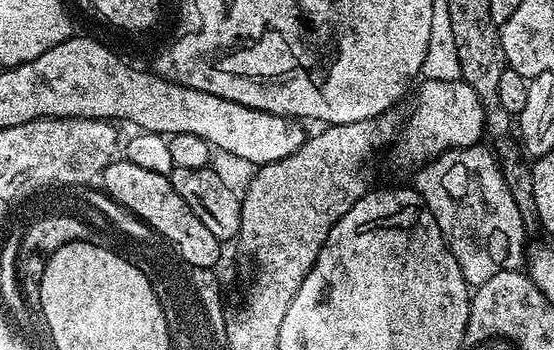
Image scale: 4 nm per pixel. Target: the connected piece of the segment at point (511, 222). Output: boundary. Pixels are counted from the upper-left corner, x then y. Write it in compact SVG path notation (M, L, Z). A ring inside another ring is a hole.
M477 144L461 150L448 150L439 158L423 163L416 174L414 189L423 200L429 212L434 216L442 236L447 240L454 260L458 260L458 268L462 268L462 276L469 287L475 288L486 284L490 276L498 276L503 270L520 270L526 262L524 250L524 217L518 208L514 196L506 188L500 175L499 165L491 149Z

